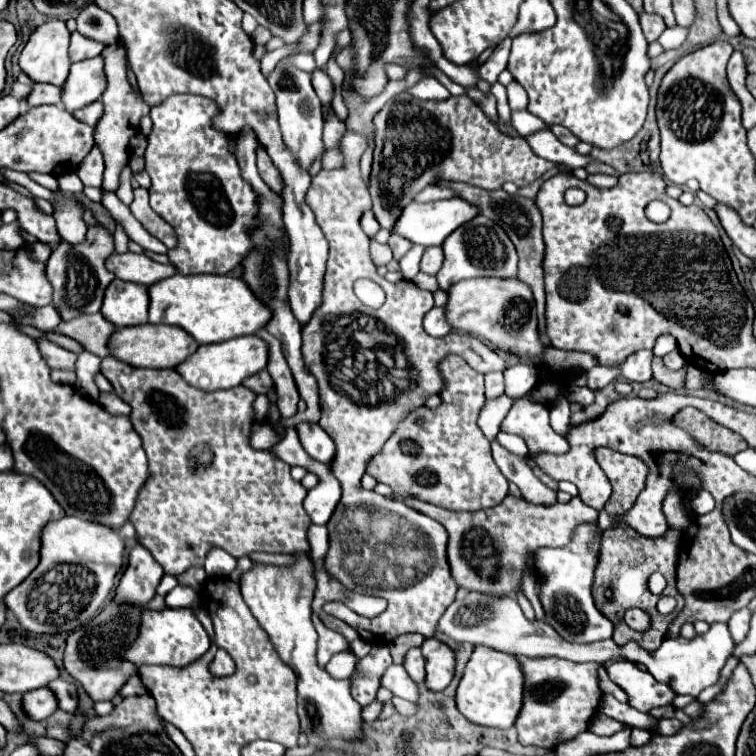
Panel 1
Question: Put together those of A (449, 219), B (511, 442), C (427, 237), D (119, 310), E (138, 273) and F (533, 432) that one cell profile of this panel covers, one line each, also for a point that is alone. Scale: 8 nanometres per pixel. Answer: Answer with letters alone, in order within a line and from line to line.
A C
B
D
E
F

